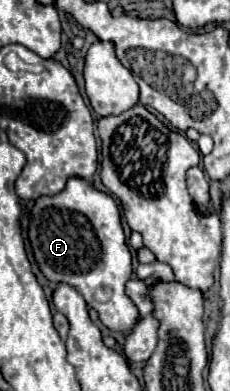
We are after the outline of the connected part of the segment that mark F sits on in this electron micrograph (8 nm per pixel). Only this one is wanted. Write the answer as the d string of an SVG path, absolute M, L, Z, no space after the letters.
M71 178L63 192L37 198L31 210L29 240L47 280L77 288L111 332L131 334L141 320L133 300L125 294L125 284L133 274L131 252L121 226L119 208L109 194L95 190L81 178Z

